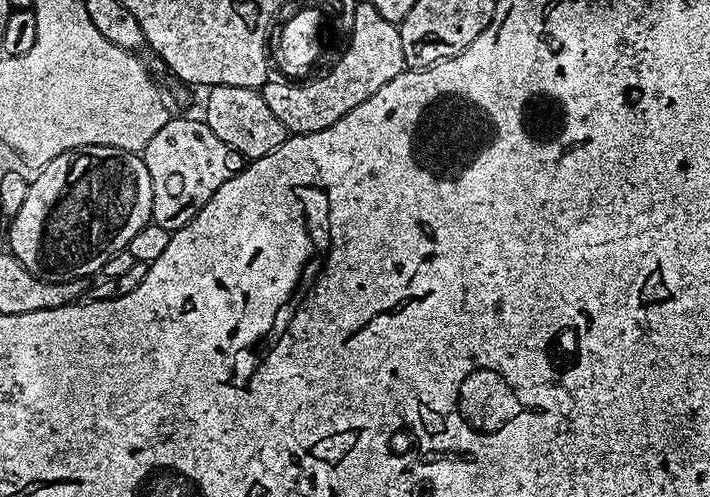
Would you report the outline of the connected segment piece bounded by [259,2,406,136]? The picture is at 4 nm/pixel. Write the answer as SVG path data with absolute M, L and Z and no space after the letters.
M371 2L359 4L350 12L352 33L348 36L348 45L337 58L336 65L325 76L320 76L317 80L304 80L301 84L269 78L259 89L262 98L266 98L266 106L270 106L274 118L278 118L282 126L286 126L288 133L305 136L318 130L326 130L326 126L334 126L338 118L350 114L354 106L362 106L362 102L366 102L370 94L378 94L378 90L382 90L386 82L405 72L399 27L386 22L386 18L382 18L382 14L374 10Z

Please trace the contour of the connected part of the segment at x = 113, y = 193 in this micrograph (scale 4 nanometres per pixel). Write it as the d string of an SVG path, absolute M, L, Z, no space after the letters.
M101 144L71 148L54 158L31 177L26 199L18 214L10 217L7 251L30 274L50 282L95 277L112 255L127 249L130 238L152 218L150 176L137 153Z

